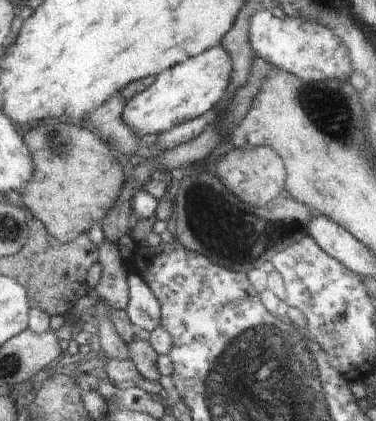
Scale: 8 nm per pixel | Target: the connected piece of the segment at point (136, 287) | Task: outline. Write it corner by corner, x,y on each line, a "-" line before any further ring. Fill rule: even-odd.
133,270
129,271
127,276
129,301
126,312
130,322
137,327
138,330
145,329
153,331
160,327
161,306
156,296
148,284
142,280
142,274

